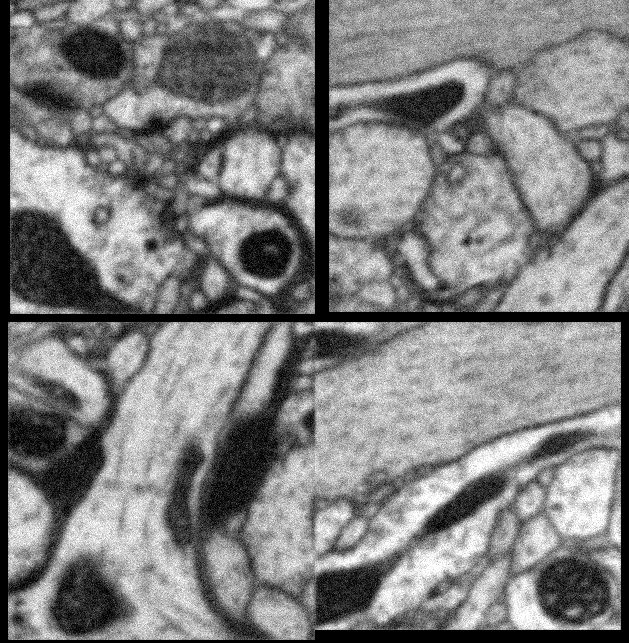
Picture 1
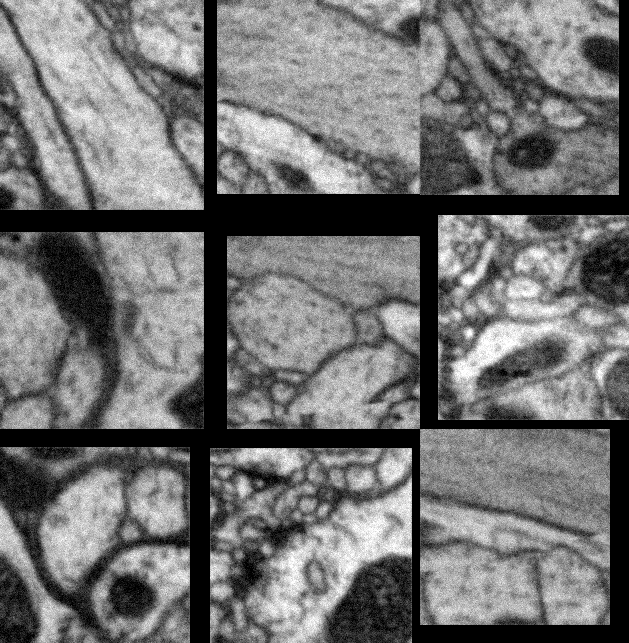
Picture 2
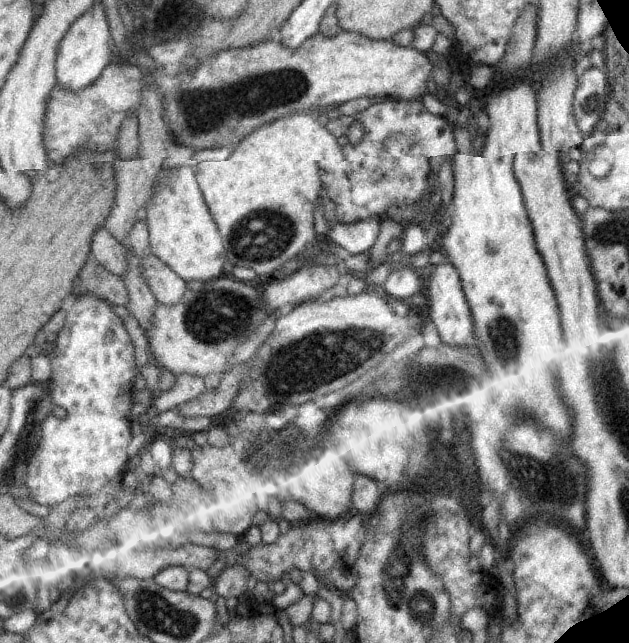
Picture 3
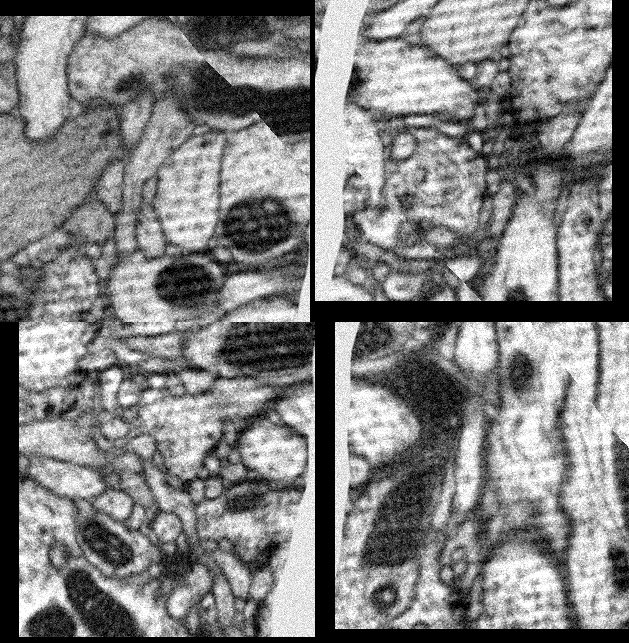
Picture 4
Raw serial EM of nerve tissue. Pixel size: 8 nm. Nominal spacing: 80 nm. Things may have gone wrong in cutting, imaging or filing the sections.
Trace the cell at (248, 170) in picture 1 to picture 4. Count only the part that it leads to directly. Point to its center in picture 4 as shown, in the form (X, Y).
(277, 455)

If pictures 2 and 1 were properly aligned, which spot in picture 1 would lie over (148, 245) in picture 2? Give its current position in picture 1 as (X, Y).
(163, 448)

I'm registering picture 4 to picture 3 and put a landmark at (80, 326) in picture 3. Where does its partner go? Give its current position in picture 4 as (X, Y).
(62, 259)

